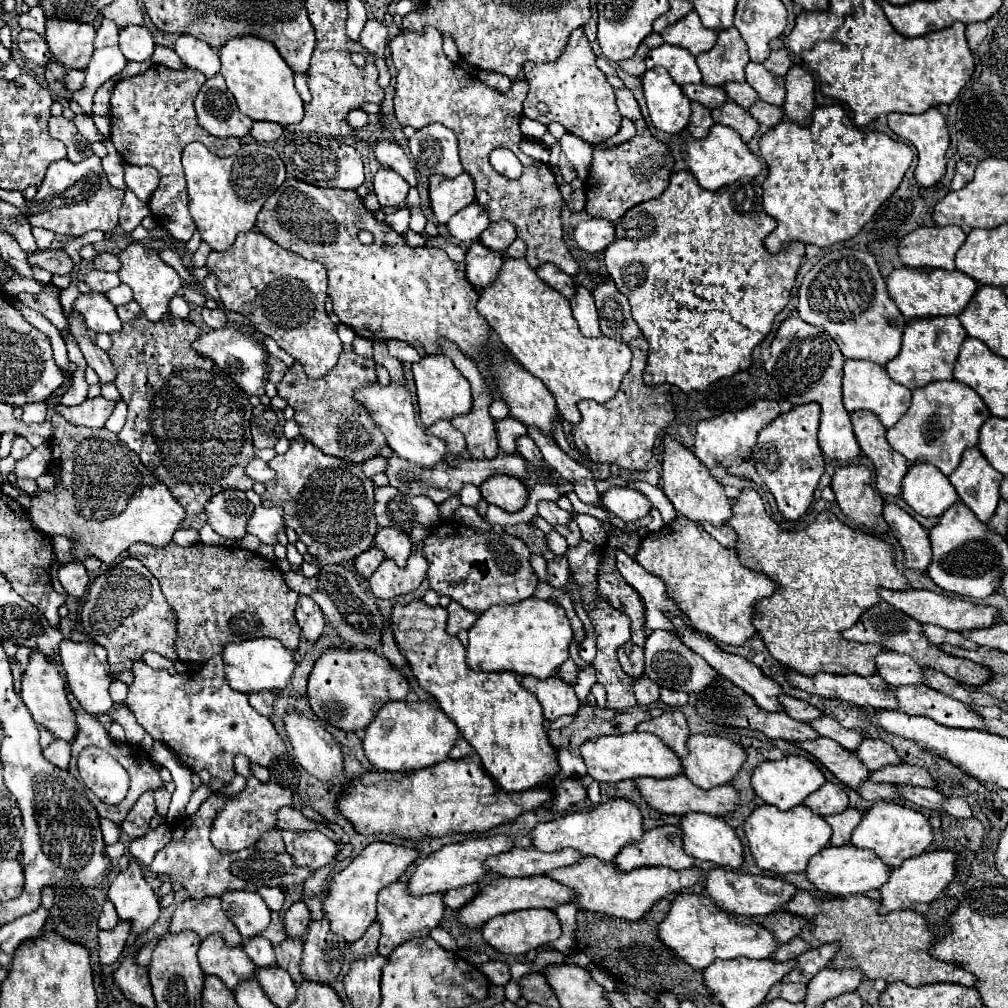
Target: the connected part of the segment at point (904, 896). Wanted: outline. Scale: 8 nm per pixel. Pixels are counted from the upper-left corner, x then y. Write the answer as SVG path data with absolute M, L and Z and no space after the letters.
M929 851L917 857L907 859L901 867L893 869L887 883L879 889L881 891L881 913L891 913L897 909L921 909L939 897L945 887L953 881L953 867L955 855L949 851Z

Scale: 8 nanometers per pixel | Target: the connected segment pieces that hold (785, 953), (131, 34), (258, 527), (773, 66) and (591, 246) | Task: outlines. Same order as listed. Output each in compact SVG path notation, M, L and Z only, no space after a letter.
M793 937L791 941L787 941L785 945L779 945L779 947L775 949L775 955L771 955L771 959L775 959L775 961L787 961L787 959L795 959L797 955L805 953L807 949L809 949L809 943L805 943L805 941L797 939L797 937Z
M127 25L119 31L119 47L127 61L147 61L153 55L153 35L147 27Z
M255 507L249 523L247 533L255 535L265 545L277 543L277 529L283 525L283 513L279 507Z
M775 39L771 43L771 55L767 57L767 61L763 65L775 75L785 75L791 69L791 65L793 65L791 57L789 57L789 53L787 53L787 49L785 49L781 39Z
M601 217L587 219L575 227L573 237L583 251L599 253L605 251L605 247L609 247L615 241L615 225Z

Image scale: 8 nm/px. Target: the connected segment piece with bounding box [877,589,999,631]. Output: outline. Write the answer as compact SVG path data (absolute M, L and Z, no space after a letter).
M879 589L877 591L881 595L883 601L887 601L889 605L893 605L895 609L907 613L909 617L917 619L919 623L933 623L939 627L945 627L949 631L965 631L965 629L979 629L979 627L987 627L999 621L999 613L997 609L989 607L989 605L977 605L971 601L963 601L963 599L955 599L955 595L941 595L941 593L933 593L933 591L925 591L925 589L907 589L907 591L891 591L891 589Z

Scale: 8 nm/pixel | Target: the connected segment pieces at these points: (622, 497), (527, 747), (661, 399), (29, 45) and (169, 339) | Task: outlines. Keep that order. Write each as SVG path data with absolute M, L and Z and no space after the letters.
M611 487L601 495L601 503L623 521L637 521L651 511L647 497L631 487Z
M413 601L409 605L395 605L391 615L391 629L395 635L397 645L401 647L401 653L405 655L415 679L419 685L433 695L441 709L447 713L449 719L459 727L461 735L467 739L467 743L475 749L475 753L481 757L483 769L495 779L495 783L503 791L525 791L535 785L547 785L553 781L553 777L561 771L557 763L557 751L551 747L547 731L543 727L543 711L539 707L539 701L535 695L525 691L517 677L507 673L475 673L465 663L465 647L457 637L447 635L447 611L443 607L429 607L423 601Z
M645 337L635 339L629 343L633 351L631 369L621 381L619 391L607 403L595 401L579 401L581 421L571 427L575 447L593 463L611 463L623 469L639 471L645 469L647 463L653 459L655 441L665 433L667 425L673 423L675 413L671 405L671 385L645 385L643 371L647 365L649 343Z
M19 31L17 35L17 47L19 51L33 63L43 65L47 63L47 59L51 59L51 51L45 43L45 39L41 39L39 35L35 35L33 31Z
M135 301L117 307L117 315L123 323L119 333L111 333L109 359L117 369L117 389L127 405L127 421L119 431L119 439L139 455L141 463L151 475L167 485L171 495L181 503L187 517L181 521L181 529L199 531L207 521L203 517L203 503L225 489L247 491L253 487L253 479L243 475L243 467L253 459L255 447L249 435L251 403L239 385L227 377L209 357L199 355L191 345L203 333L189 319L165 319L151 323Z

